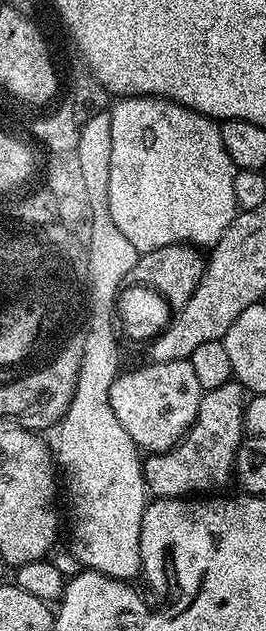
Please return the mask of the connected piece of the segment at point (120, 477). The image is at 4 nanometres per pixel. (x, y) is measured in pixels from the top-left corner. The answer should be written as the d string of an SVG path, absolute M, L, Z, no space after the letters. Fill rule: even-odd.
M110 111L95 114L80 125L75 145L75 163L84 179L93 235L91 252L86 256L85 273L87 272L87 335L81 339L83 355L79 361L79 375L73 392L73 400L62 416L54 431L53 457L61 471L61 482L67 485L67 502L71 505L71 546L70 553L75 555L80 567L96 570L105 576L113 576L124 580L135 580L140 577L141 564L141 516L149 501L147 481L143 479L143 458L138 446L121 428L121 420L113 412L113 404L109 404L109 388L121 373L119 366L119 342L111 331L111 322L116 321L116 302L125 276L132 271L133 264L140 258L139 251L125 240L121 228L113 224L113 216L109 209L109 164L112 163L112 116Z

